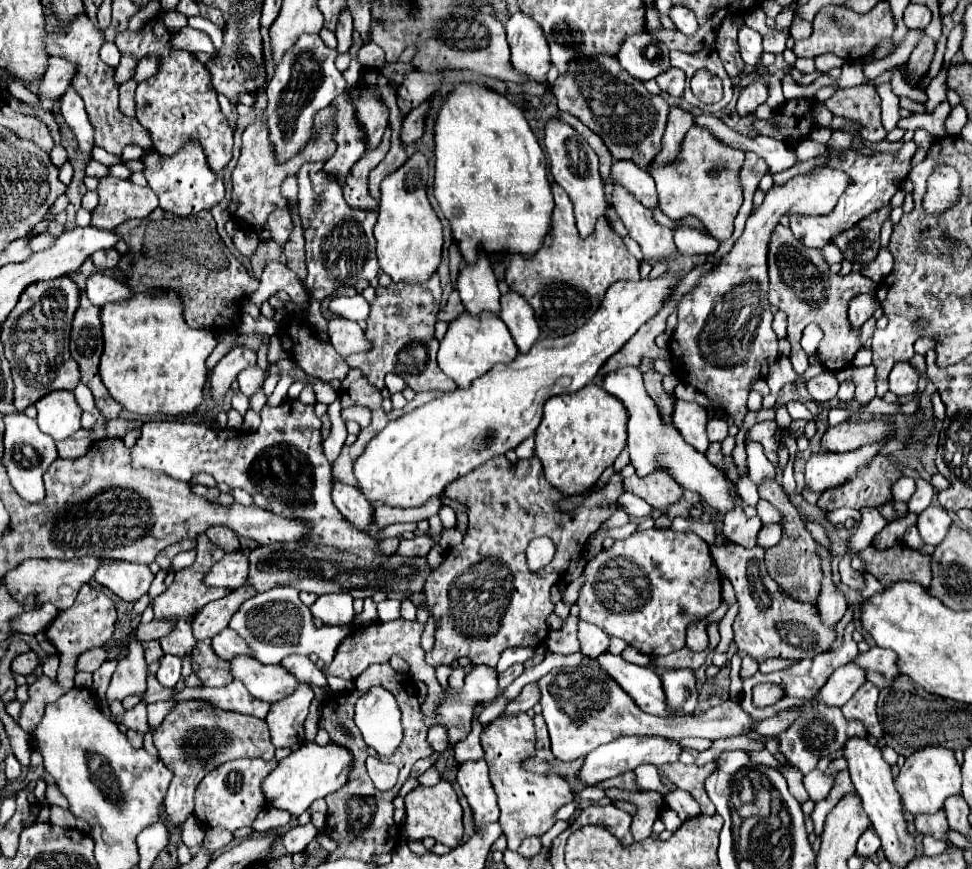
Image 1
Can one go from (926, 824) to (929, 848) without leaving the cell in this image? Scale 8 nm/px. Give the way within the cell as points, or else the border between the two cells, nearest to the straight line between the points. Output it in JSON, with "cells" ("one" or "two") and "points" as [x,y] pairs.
{"cells":"two","points":[[924,836],[931,835],[934,836],[936,839],[947,841]]}

